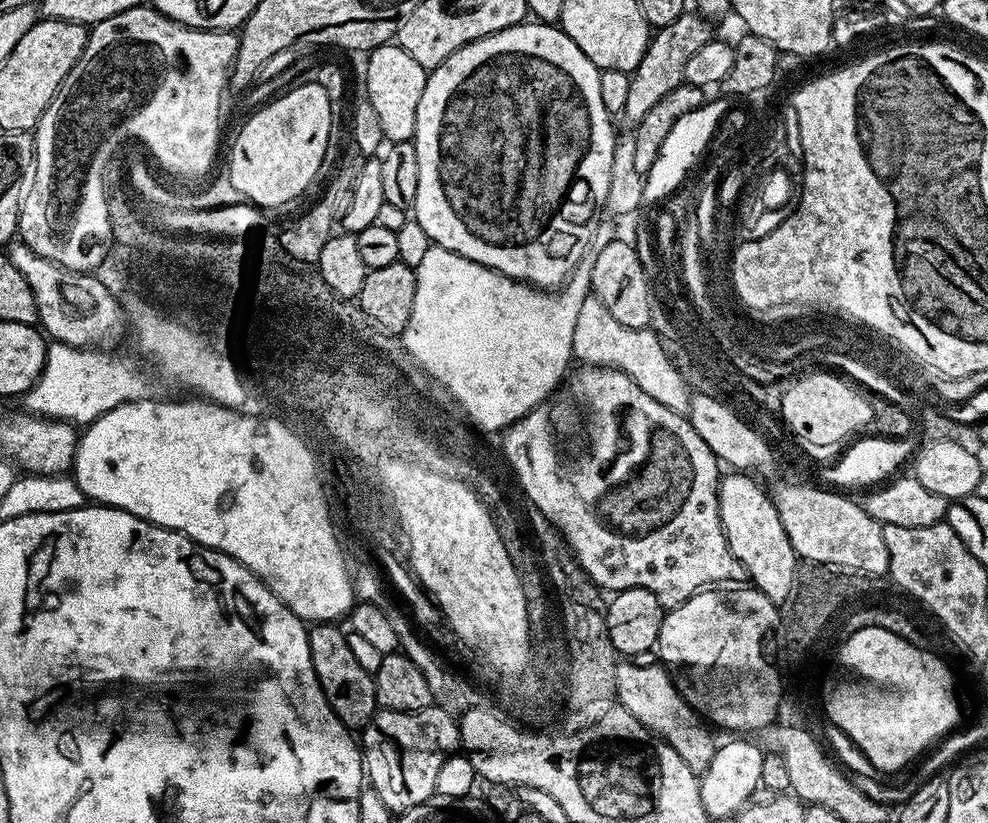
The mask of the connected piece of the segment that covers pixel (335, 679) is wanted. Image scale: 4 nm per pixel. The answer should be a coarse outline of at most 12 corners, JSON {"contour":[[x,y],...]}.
{"contour":[[308,628],[314,674],[336,717],[363,730],[378,711],[373,673],[345,629]]}

